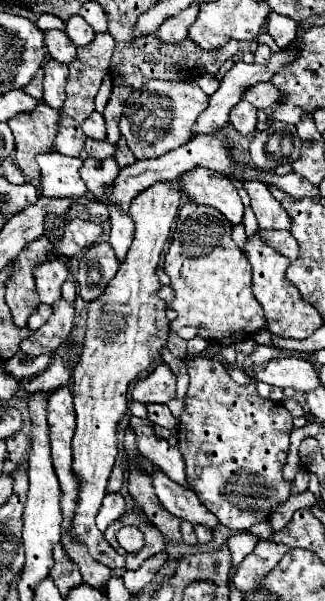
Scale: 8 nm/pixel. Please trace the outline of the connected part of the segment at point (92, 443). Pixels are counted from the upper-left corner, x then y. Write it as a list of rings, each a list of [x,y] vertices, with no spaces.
[[[160,183],[148,187],[140,197],[136,197],[130,205],[130,217],[134,221],[134,243],[128,251],[128,257],[124,265],[120,265],[116,277],[108,283],[106,291],[88,303],[88,321],[86,321],[86,337],[84,337],[84,347],[80,361],[76,363],[72,377],[72,393],[74,393],[74,407],[76,407],[76,433],[72,441],[72,451],[74,451],[74,473],[80,481],[80,495],[78,495],[78,507],[76,515],[72,521],[72,535],[88,547],[92,557],[110,569],[114,567],[124,567],[124,557],[118,555],[106,541],[104,535],[98,531],[94,517],[100,509],[100,503],[106,495],[106,483],[108,475],[114,467],[116,455],[118,455],[118,423],[124,419],[128,413],[128,387],[134,379],[150,373],[154,363],[160,363],[160,349],[166,347],[168,339],[168,319],[166,319],[166,303],[156,295],[160,289],[160,281],[156,275],[156,267],[162,255],[162,249],[170,237],[170,227],[174,217],[178,215],[180,209],[180,193],[176,193],[176,183]]]

